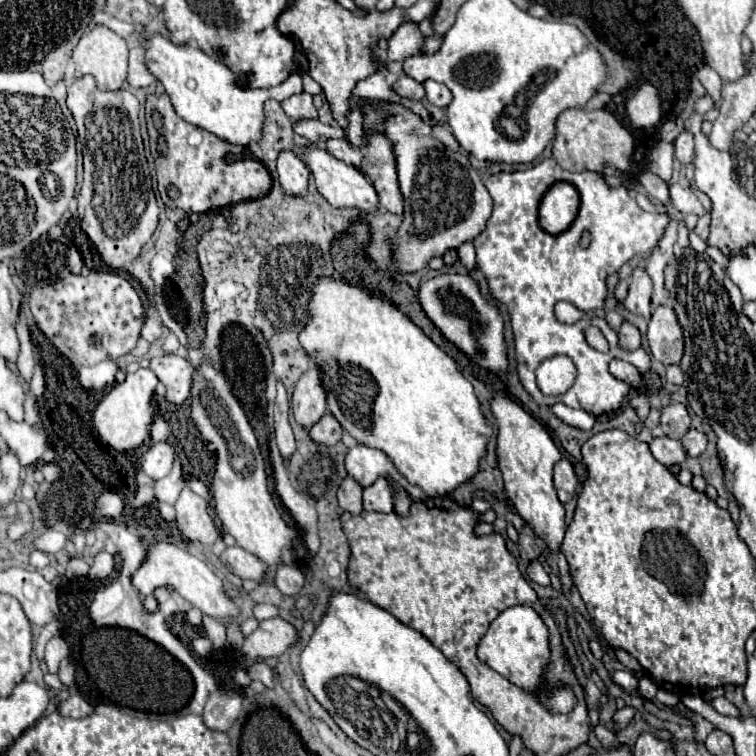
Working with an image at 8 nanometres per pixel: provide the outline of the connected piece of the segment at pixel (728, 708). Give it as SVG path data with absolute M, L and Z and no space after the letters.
M723 696L711 698L711 700L709 700L709 706L715 708L715 710L717 710L719 714L723 714L723 716L739 716L739 710L737 710L729 700L725 700Z

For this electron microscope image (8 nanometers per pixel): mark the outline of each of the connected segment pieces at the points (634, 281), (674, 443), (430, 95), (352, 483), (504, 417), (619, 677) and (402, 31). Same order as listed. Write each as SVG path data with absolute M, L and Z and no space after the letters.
M635 268L631 274L631 286L625 298L625 308L629 308L639 316L649 318L651 296L653 296L653 282L649 280L649 274L645 272L645 268Z
M661 436L661 438L655 438L651 444L651 454L665 466L671 466L671 464L683 464L687 460L685 456L685 448L681 448L681 442L679 440L673 440L669 436Z
M425 80L423 86L425 86L425 92L427 92L427 100L433 106L445 108L451 102L451 92L449 92L449 88L445 84L435 82L435 80Z
M345 476L345 480L341 480L339 490L337 490L337 500L341 510L351 512L351 514L361 514L363 506L361 506L361 486L357 484L357 480L353 480L351 476Z
M493 392L489 396L489 408L497 424L497 462L507 498L515 506L517 514L533 526L535 534L547 544L547 548L555 552L565 534L565 508L553 488L553 466L561 460L561 452L547 428L505 392Z
M615 672L613 674L613 680L627 692L631 694L637 694L637 678L631 674L631 672Z
M405 22L397 28L397 32L389 40L389 54L395 54L395 58L407 58L413 54L419 54L423 46L423 34L415 22Z

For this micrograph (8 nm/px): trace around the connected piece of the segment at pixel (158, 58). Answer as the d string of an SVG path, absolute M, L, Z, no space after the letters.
M155 34L151 40L147 40L147 68L157 76L157 80L163 84L167 96L171 98L171 104L175 112L187 120L189 124L195 124L203 130L213 132L217 138L237 144L243 148L249 148L249 144L259 142L263 138L263 102L267 98L283 100L291 96L293 92L301 92L301 76L295 72L289 76L287 82L283 82L277 88L271 90L257 90L241 86L235 78L235 74L219 60L207 56L197 46L185 44L177 46L171 40Z

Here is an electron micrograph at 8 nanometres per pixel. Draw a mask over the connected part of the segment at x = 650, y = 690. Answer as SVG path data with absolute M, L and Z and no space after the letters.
M643 676L639 680L639 694L645 696L647 700L655 700L655 694L657 694L657 684L649 678L649 676Z

